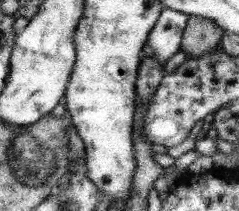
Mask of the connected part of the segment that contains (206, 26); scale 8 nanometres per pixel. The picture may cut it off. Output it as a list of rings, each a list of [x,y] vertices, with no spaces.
[[[189,16],[180,49],[186,53],[187,58],[206,55],[219,47],[223,34],[223,28],[218,27],[212,19]]]

